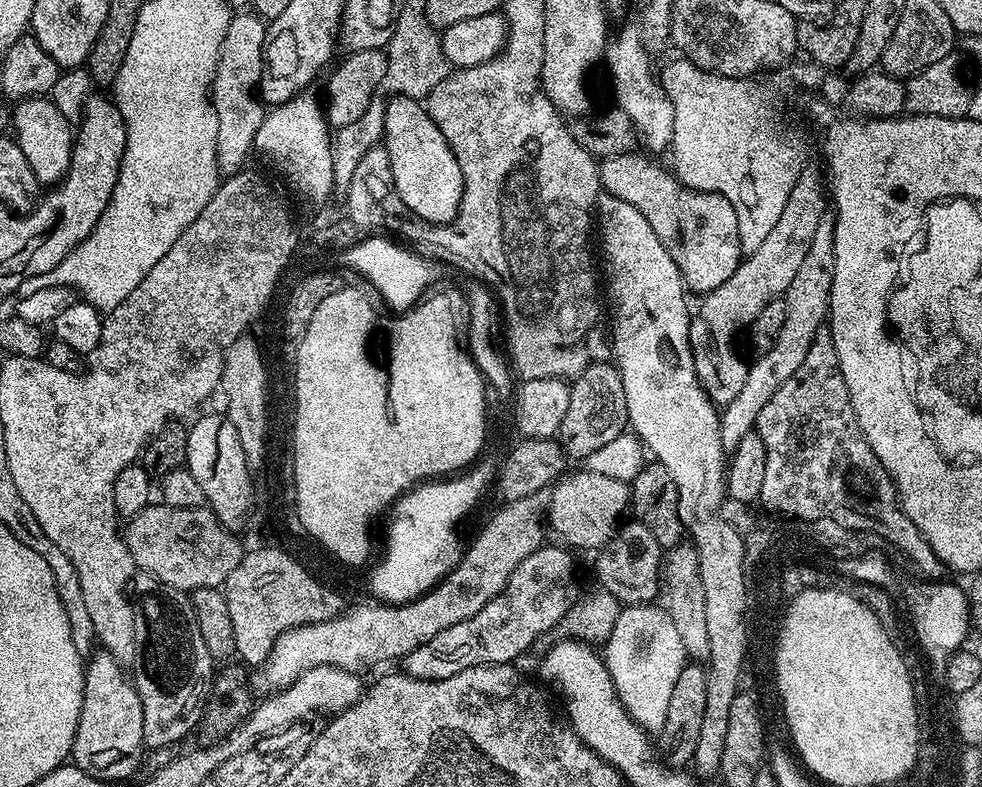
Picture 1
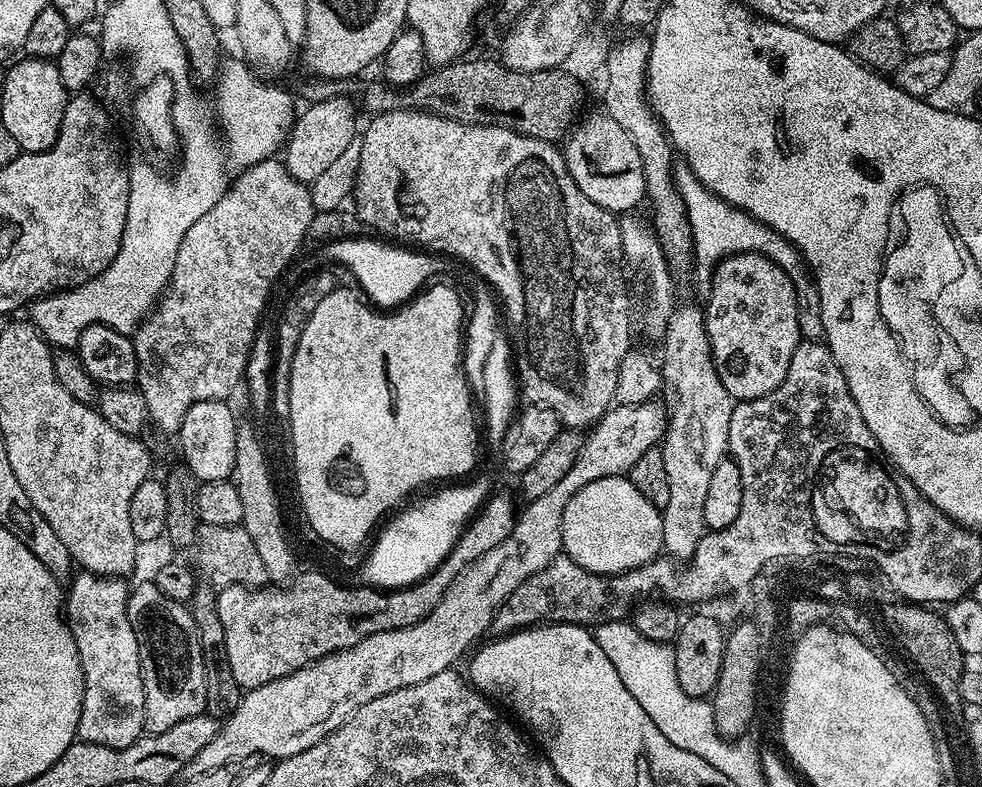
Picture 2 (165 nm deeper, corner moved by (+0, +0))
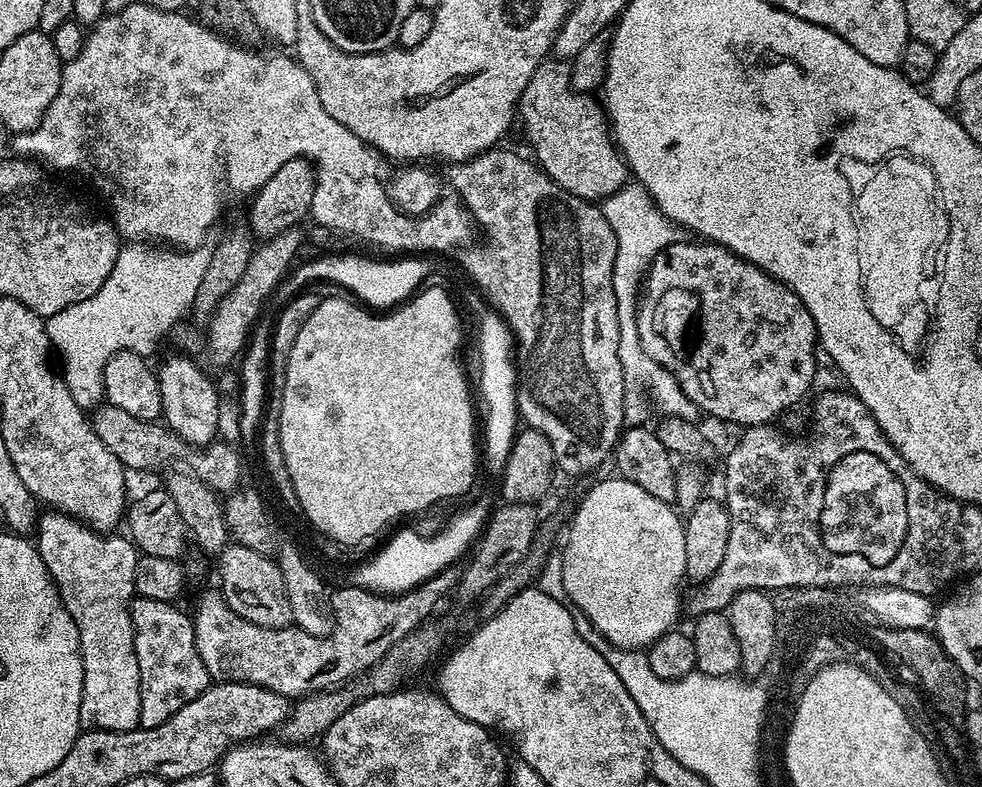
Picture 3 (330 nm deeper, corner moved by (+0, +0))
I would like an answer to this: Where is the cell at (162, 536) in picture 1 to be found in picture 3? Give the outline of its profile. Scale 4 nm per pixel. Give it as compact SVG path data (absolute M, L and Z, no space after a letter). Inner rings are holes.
M229 542L218 553L220 559L219 591L224 601L246 622L254 622L267 628L286 628L292 624L292 611L286 598L286 586L282 582L282 570L279 563L270 556L258 554L246 546Z

